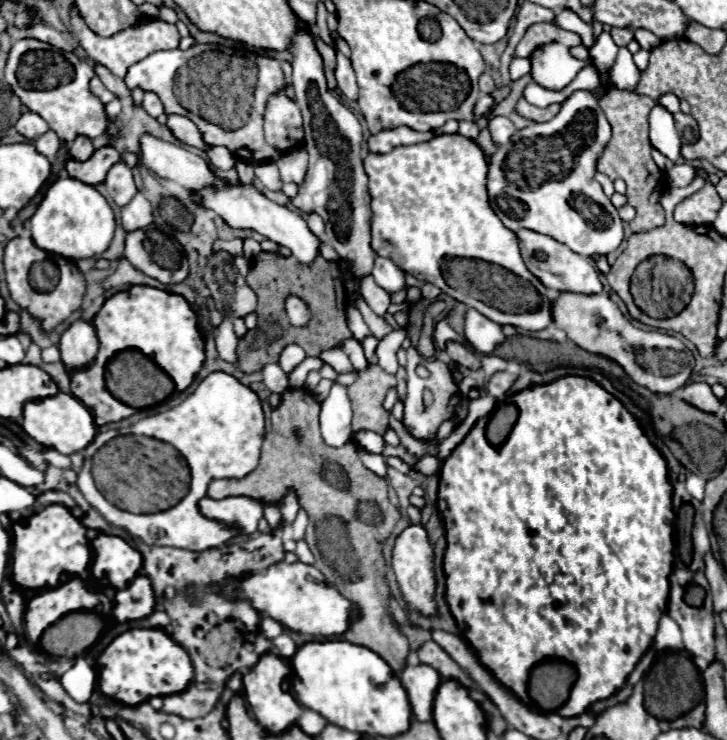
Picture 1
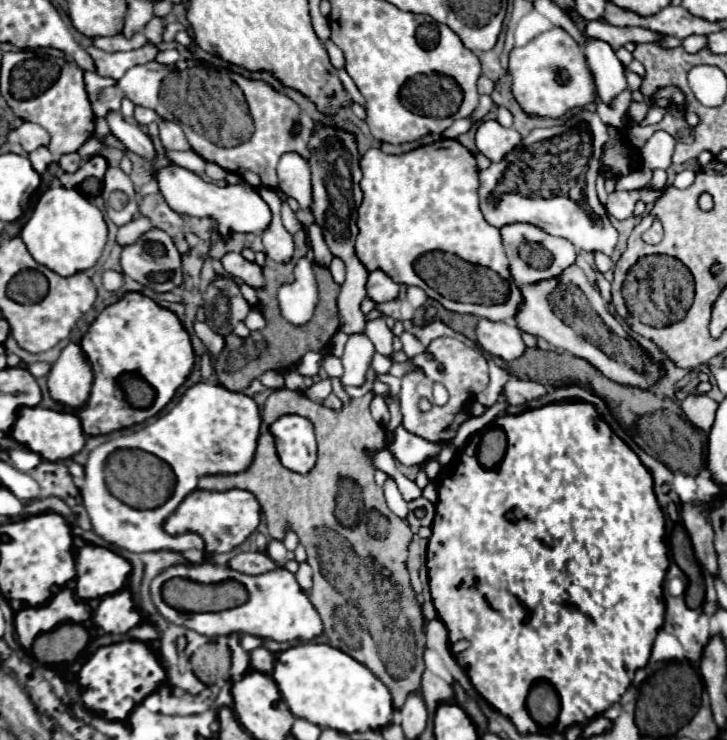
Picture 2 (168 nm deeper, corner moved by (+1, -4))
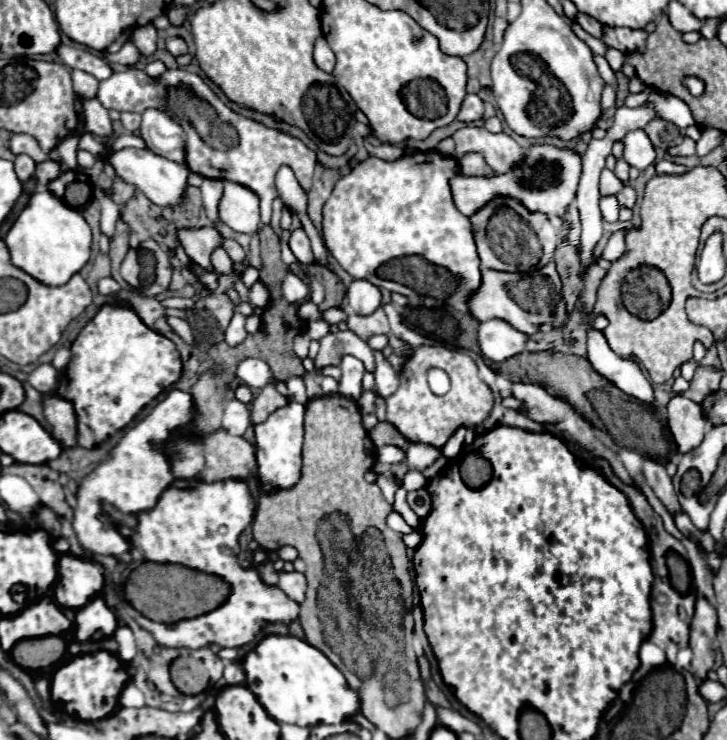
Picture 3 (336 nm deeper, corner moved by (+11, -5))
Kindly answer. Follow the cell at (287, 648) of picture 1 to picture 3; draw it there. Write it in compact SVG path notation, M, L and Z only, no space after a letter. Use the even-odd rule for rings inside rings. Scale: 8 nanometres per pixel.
M227 662L225 672L223 672L223 678L225 678L227 686L233 686L233 684L243 684L243 682L245 682L245 672L243 672L243 666L241 666L239 662Z

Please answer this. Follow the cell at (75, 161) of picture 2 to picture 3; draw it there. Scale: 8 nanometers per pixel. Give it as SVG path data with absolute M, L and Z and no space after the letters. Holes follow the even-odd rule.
M45 160L45 162L37 164L37 168L35 168L35 178L37 178L39 184L49 184L49 182L55 180L59 174L61 174L59 164L53 162L53 160Z

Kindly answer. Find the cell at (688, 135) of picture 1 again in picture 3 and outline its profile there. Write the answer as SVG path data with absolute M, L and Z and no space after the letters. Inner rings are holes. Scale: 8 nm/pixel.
M663 118L651 120L643 130L653 140L653 144L657 148L663 148L663 150L669 148L675 142L675 138L677 138L677 128L673 124L669 124L667 120L663 120Z

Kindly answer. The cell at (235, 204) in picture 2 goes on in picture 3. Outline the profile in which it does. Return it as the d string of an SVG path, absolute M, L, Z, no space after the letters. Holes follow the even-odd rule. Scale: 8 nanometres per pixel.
M105 144L105 150L109 154L103 160L115 168L117 176L123 178L125 182L133 184L137 190L141 190L153 204L173 206L173 204L177 204L177 200L181 200L181 196L187 188L187 176L189 176L189 168L185 164L165 160L163 156L157 156L147 148L143 148L143 150L137 150L137 148L113 150L111 144Z

